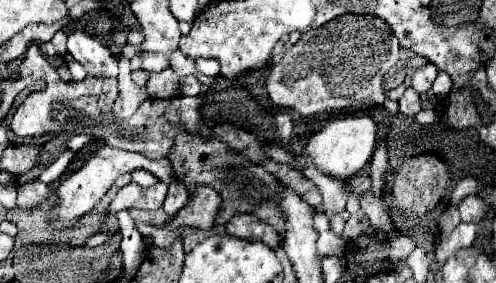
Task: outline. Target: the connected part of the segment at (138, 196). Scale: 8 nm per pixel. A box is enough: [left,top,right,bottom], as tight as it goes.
[108,182,168,214]

